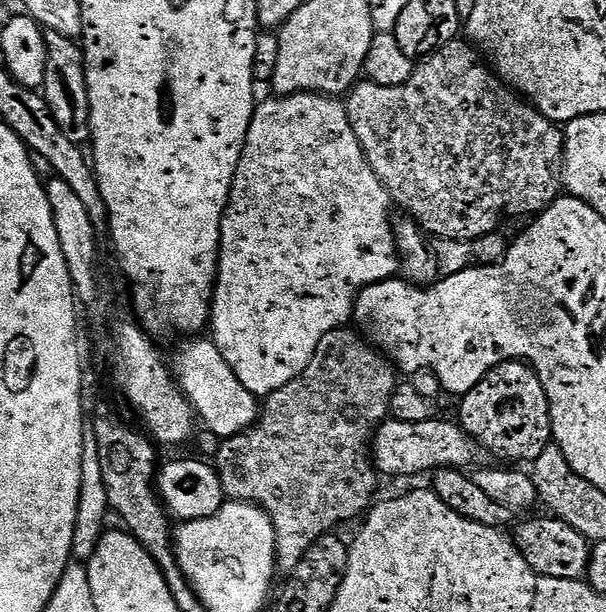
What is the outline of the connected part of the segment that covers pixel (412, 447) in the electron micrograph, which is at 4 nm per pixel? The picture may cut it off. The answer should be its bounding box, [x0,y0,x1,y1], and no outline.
[372,418,479,478]

